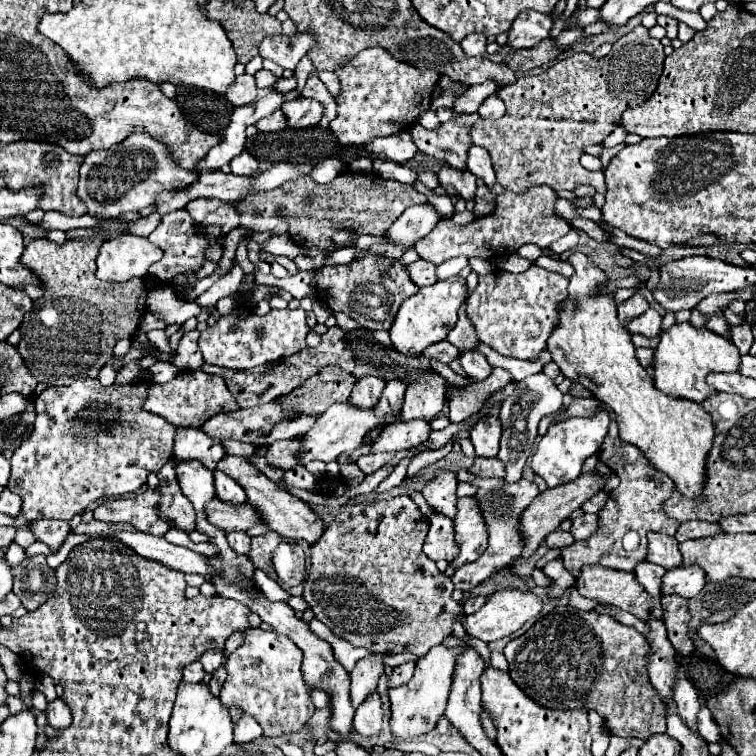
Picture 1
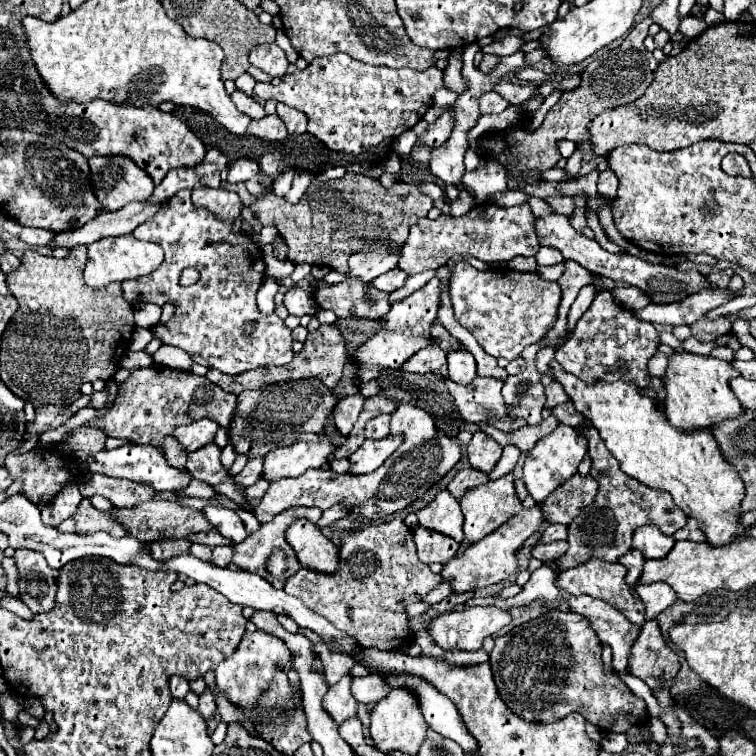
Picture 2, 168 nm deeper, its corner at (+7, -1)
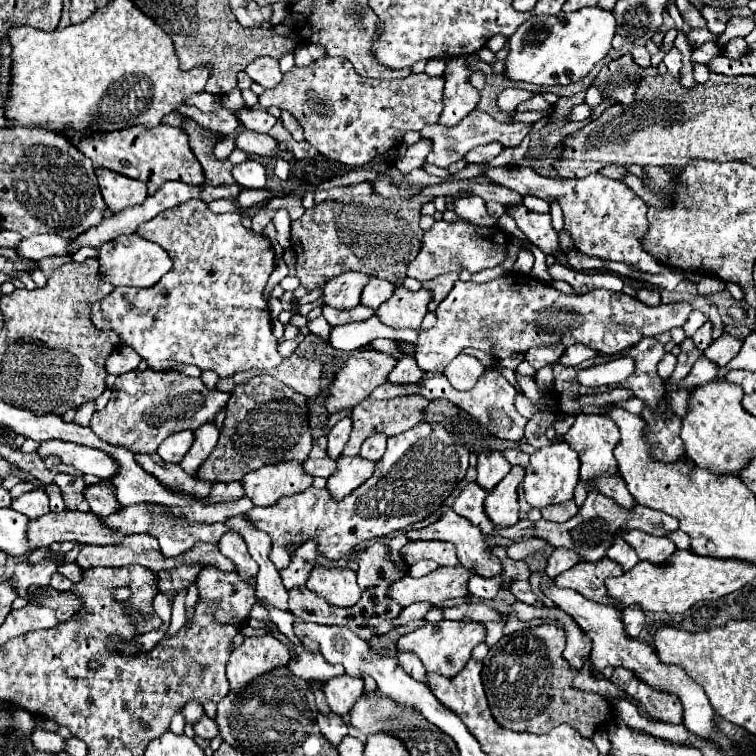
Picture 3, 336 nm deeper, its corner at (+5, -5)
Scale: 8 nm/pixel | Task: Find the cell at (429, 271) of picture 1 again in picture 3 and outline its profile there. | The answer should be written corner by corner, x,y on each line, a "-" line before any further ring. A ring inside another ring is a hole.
368,279
366,287
362,289
360,303
364,303
366,307
376,309
376,307
382,305
386,299
390,299
392,291
394,291
394,283
384,281
384,279

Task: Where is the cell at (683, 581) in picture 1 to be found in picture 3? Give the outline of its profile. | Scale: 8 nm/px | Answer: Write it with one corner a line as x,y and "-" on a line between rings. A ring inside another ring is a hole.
628,607
622,611
622,623
624,623
624,633
628,637
638,637
638,633
644,627
644,613
640,607

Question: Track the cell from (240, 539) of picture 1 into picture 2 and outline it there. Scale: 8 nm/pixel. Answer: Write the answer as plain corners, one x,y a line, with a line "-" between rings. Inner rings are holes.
230,545
214,547
214,549
212,549
212,553
214,553
214,557
212,557
212,561
210,561
210,563
218,565
218,567
226,567
226,565
232,561
232,557
234,557
234,549
232,549

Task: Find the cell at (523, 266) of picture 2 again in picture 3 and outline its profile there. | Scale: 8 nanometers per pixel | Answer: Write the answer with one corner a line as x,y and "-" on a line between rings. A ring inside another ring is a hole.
520,251
520,253
518,253
518,259
516,259
516,263
514,263
514,271
516,271
516,273
530,273
532,263
534,263
532,253
530,253
530,251

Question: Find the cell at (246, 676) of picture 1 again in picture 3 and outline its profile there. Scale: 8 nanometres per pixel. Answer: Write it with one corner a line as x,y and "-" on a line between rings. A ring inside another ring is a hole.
270,635
246,637
244,643
232,651
226,665
230,689
238,691
240,687
248,685
254,677
268,673
270,669
276,669
280,665
286,665
288,661
290,653
282,641

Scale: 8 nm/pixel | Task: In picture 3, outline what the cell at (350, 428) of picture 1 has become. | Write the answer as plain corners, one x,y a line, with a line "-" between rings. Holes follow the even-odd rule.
278,463
244,475
240,483
244,497
256,507
270,507
282,497
306,491
312,481
312,475
302,475
302,463

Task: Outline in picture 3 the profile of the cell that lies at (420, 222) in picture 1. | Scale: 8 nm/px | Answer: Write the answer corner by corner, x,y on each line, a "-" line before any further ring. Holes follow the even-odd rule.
354,271
342,273
334,279
330,279
330,283
326,283
326,287
322,289
320,301
322,305
334,307
334,309
352,309
360,303
360,291
366,285
366,279
370,279
368,275
354,275

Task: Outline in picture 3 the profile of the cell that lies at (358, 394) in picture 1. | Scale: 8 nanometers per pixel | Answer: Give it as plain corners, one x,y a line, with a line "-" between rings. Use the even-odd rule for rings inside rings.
344,417
340,419
328,433
328,447
326,447
326,453
330,459
338,459
344,451
344,445
348,443
348,437
350,437
350,431
352,431
352,421
350,417

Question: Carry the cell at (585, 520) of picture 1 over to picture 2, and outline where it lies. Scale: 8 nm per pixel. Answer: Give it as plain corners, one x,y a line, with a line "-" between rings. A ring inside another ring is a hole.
550,523
544,531
542,531
542,543
550,543
550,541
558,541
558,539
568,539
568,525
554,525

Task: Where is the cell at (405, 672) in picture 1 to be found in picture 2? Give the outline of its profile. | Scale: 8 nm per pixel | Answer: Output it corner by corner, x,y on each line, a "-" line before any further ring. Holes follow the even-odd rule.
376,673
352,681
352,695
356,695
360,703
376,703
390,693
388,689
390,689
388,681

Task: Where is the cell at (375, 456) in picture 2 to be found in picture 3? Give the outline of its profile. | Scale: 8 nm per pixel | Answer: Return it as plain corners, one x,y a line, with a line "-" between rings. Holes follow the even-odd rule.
340,457
336,461
336,471
328,477
326,489
334,501
350,495
358,485
362,485
374,471
374,463
356,457

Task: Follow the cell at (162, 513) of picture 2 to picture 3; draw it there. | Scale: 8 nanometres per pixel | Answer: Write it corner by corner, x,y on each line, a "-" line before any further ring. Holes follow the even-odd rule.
80,511
46,513
38,519
32,519
28,523
26,535
32,551
64,541
104,545
104,543
118,543
124,539
122,535
116,535
108,527
104,527
96,515

